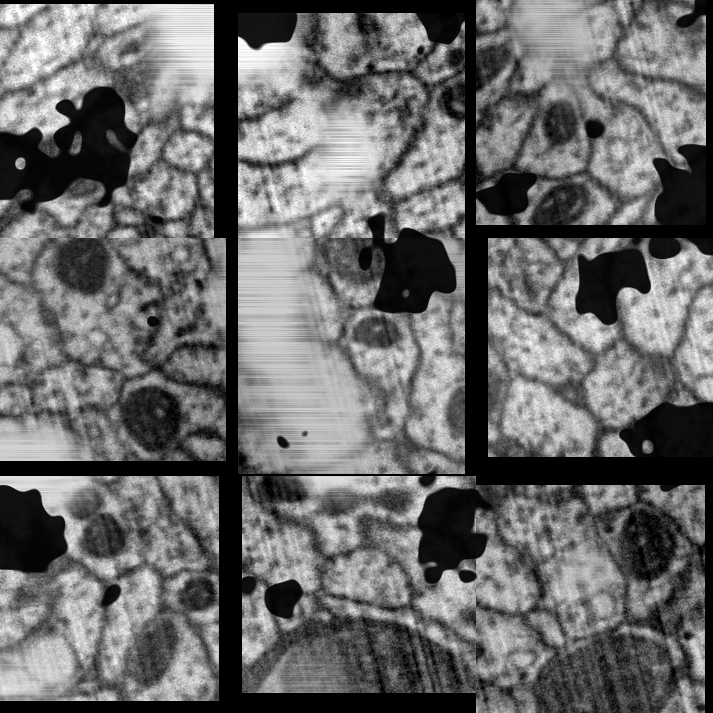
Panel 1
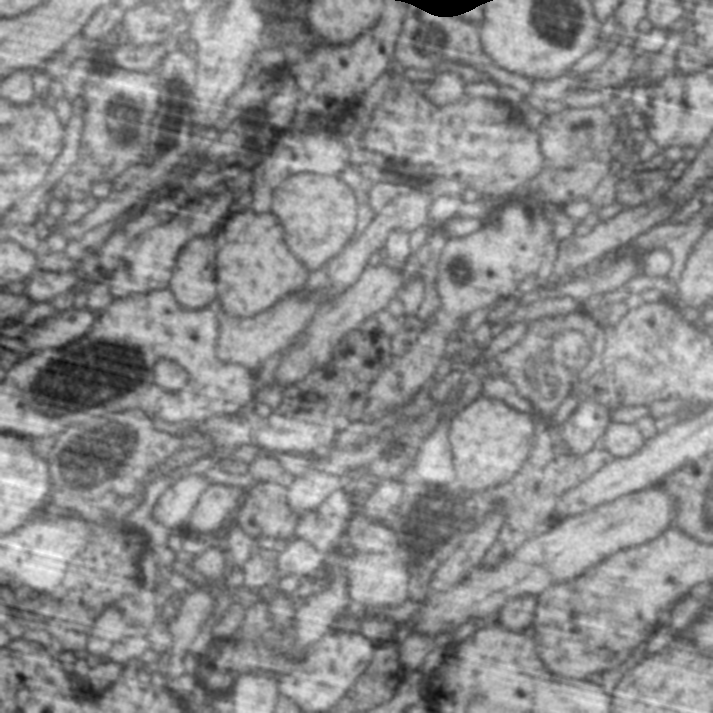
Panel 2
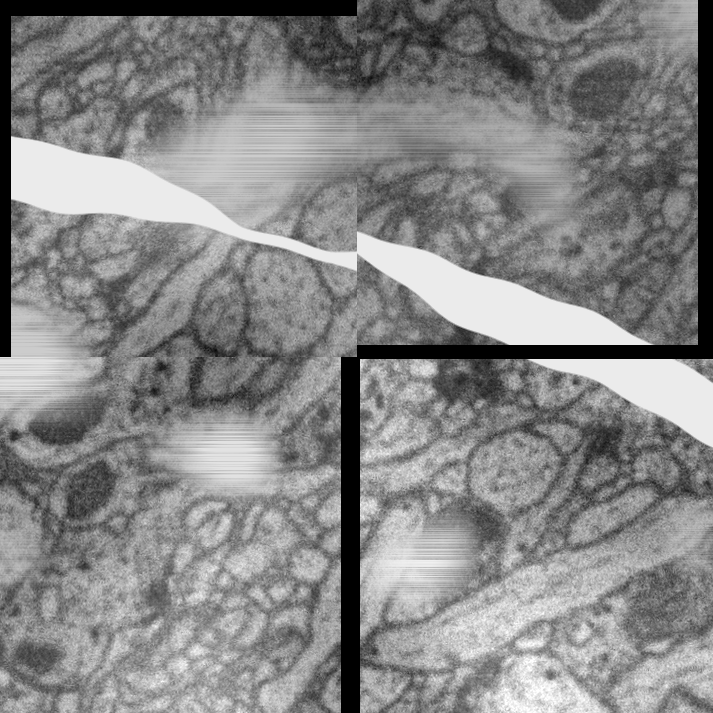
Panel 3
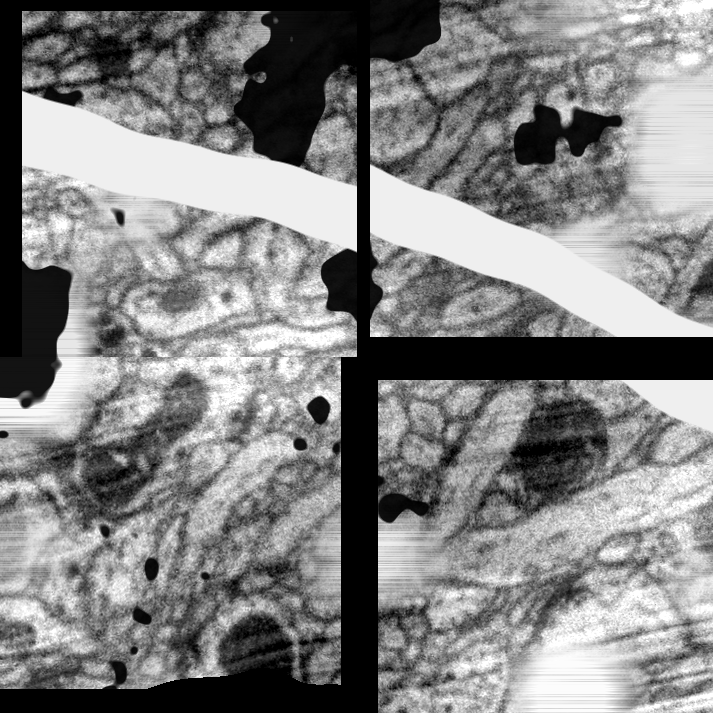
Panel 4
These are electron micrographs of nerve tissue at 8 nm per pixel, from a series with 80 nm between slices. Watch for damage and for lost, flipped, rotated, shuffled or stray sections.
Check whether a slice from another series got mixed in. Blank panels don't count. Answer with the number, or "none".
1

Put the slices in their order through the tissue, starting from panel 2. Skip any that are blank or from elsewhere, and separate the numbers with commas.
2, 3, 4

